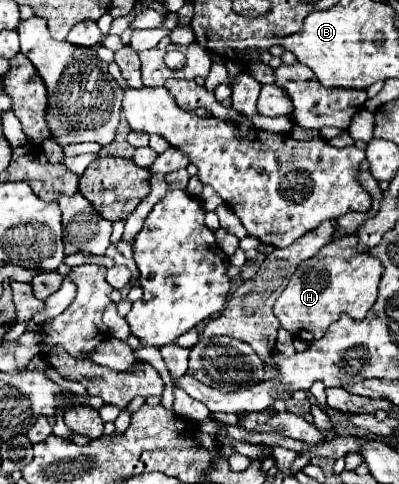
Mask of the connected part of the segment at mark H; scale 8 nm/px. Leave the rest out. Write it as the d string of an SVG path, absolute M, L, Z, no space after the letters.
M345 235L339 241L331 241L319 249L315 257L303 261L291 275L287 289L277 297L273 311L281 321L281 327L287 329L295 339L321 339L327 327L337 321L337 315L347 313L351 319L359 321L373 307L383 265L373 255L359 253L355 245L355 235Z

